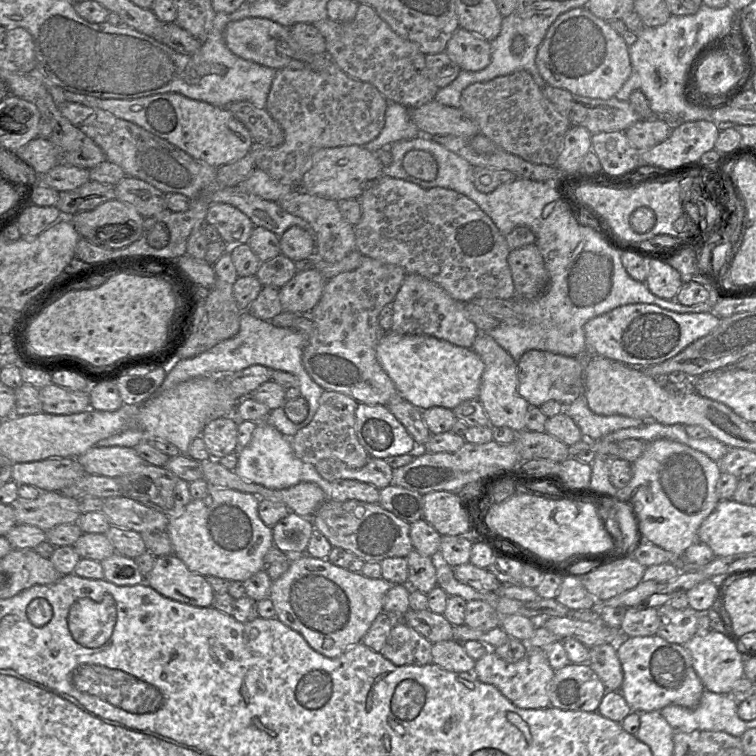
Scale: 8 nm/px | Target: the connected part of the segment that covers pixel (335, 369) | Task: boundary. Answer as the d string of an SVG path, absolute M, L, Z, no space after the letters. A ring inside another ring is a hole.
M363 256L358 268L339 273L326 281L320 300L308 314L314 322L314 330L302 354L305 370L324 390L340 392L358 403L369 405L388 405L399 395L377 360L376 348L385 333L378 323L379 312L393 302L405 275L405 270L400 266Z

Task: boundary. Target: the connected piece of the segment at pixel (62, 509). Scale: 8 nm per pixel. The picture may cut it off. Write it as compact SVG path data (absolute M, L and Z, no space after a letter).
M42 492L34 500L18 500L13 504L17 524L36 526L43 531L62 524L73 524L82 515L80 500L64 496L59 492Z

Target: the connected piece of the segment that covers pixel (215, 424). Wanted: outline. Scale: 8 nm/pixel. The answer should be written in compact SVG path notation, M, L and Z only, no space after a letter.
M221 417L209 422L201 436L210 460L217 460L233 452L238 452L238 420L235 417Z

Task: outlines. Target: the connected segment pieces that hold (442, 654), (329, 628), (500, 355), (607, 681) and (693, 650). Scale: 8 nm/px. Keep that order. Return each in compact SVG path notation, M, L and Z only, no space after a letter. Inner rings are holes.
M455 640L434 643L431 649L432 663L453 672L472 672L473 660L465 651L461 642Z
M305 554L291 561L288 570L271 583L269 598L278 620L298 632L316 652L328 658L336 658L361 642L375 618L383 611L384 596L394 585L383 577L369 578L361 572L352 572L336 566L328 559L314 558Z
M478 332L471 349L484 363L480 390L477 399L482 404L492 427L506 426L514 431L526 429L525 416L528 402L518 393L517 362L492 337Z
M602 644L590 648L588 664L607 691L620 691L623 671L617 655L617 644Z
M709 630L706 634L695 634L683 644L690 654L692 666L704 688L718 694L730 694L733 684L744 677L744 660L724 633Z

